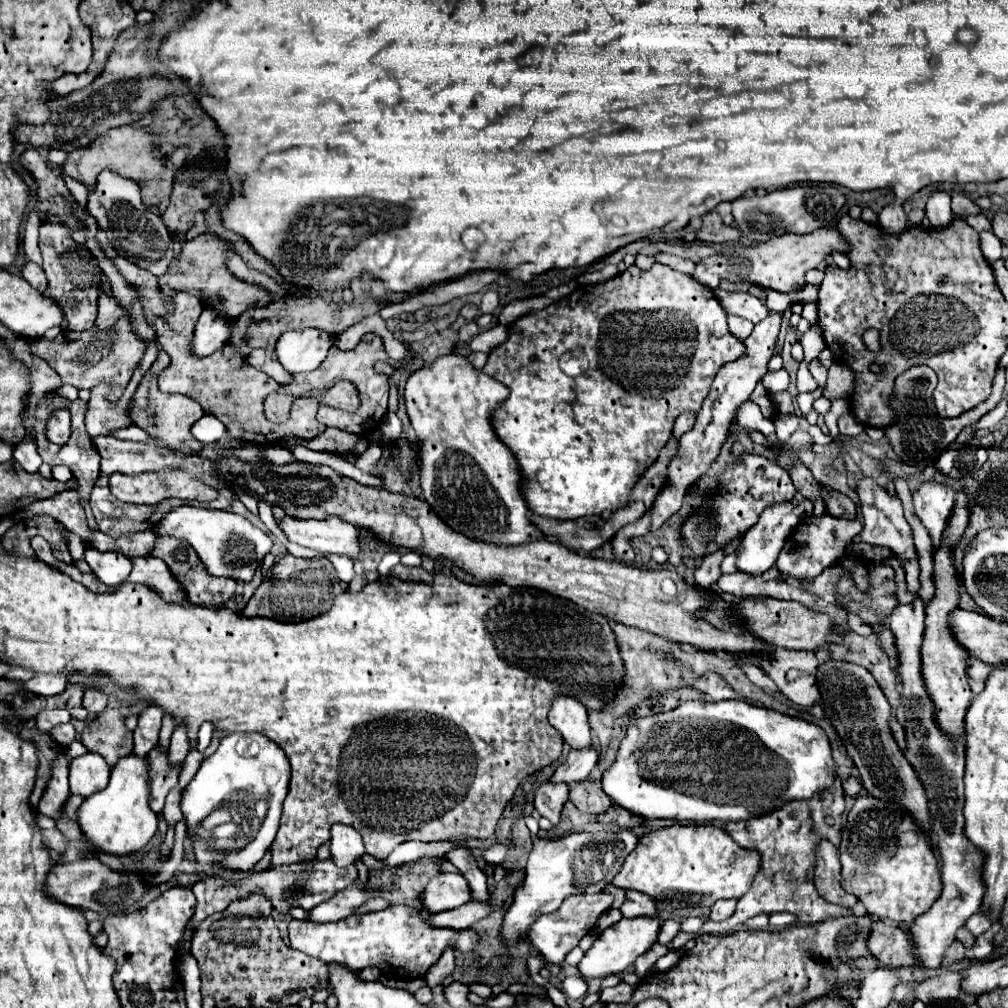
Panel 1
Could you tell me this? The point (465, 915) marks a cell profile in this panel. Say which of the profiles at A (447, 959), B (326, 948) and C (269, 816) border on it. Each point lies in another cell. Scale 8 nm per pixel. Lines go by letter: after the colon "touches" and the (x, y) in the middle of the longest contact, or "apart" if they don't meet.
A: apart
B: touches (443, 927)
C: apart

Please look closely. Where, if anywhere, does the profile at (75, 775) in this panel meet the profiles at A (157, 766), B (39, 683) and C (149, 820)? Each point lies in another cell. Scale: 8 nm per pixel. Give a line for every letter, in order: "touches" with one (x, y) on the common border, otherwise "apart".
A: apart
B: apart
C: touches (103, 789)

